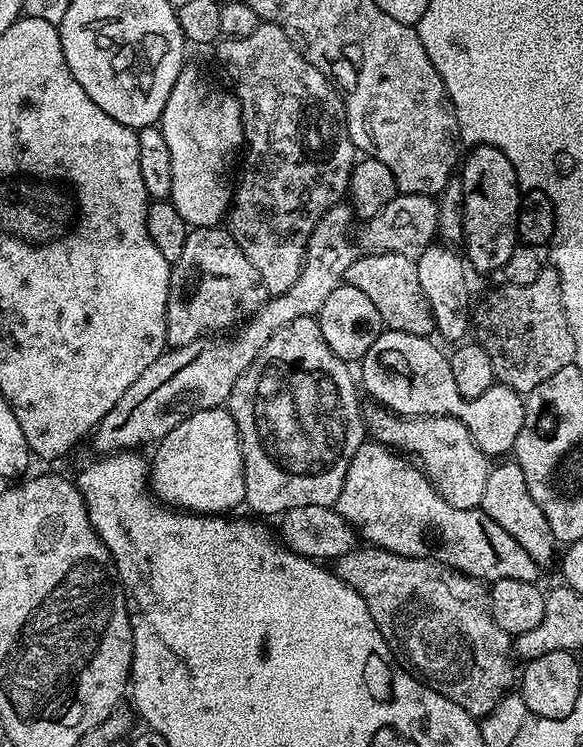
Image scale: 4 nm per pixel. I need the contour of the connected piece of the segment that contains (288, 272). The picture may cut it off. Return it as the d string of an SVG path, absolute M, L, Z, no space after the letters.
M261 22L258 26L258 30L254 30L254 34L246 34L246 38L221 39L219 43L215 45L214 51L216 51L217 58L220 59L221 66L228 71L229 78L236 83L234 95L240 100L240 109L242 110L242 118L244 119L242 167L239 169L238 179L234 184L232 207L229 208L226 217L226 231L234 238L234 242L238 242L242 254L246 254L246 258L250 258L254 270L258 270L258 274L264 283L265 293L271 294L272 296L281 296L290 286L294 286L298 274L304 269L304 249L308 246L308 239L314 230L314 226L318 226L322 214L326 214L334 205L341 203L341 201L345 199L348 191L348 179L352 173L352 165L355 164L358 159L358 153L350 138L350 130L346 122L346 110L344 109L344 97L338 91L336 85L333 84L328 77L323 76L323 74L296 49L294 42L290 42L288 35L286 35L277 24Z

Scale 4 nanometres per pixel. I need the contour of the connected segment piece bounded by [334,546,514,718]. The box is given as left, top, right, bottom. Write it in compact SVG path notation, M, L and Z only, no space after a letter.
M375 546L351 548L349 552L342 554L334 561L334 571L338 578L342 578L342 582L346 582L354 590L358 590L358 594L362 594L362 602L366 602L366 610L370 610L370 618L374 618L374 626L378 626L378 630L386 638L386 642L392 647L392 651L398 654L399 659L413 673L423 677L433 690L441 692L446 698L450 698L450 702L458 702L458 706L462 706L462 710L466 710L471 716L477 718L484 717L503 696L509 695L511 688L508 687L511 684L513 687L514 676L512 680L512 664L508 661L508 652L510 656L514 648L514 640L513 637L506 634L506 630L502 630L502 626L498 626L498 622L494 622L494 614L490 610L490 588L485 581L475 580L472 576L462 574L458 570L454 570L437 560L399 556L393 552L386 551L385 548Z

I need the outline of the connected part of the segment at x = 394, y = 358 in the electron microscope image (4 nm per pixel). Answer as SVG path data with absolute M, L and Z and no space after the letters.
M385 330L358 361L358 380L375 403L400 416L453 416L470 430L470 438L489 458L504 458L515 449L524 421L525 397L513 388L494 382L486 394L466 399L458 394L446 352L427 336Z

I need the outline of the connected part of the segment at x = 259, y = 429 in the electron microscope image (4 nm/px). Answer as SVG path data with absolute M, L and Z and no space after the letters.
M311 316L294 318L282 330L278 330L262 346L258 358L234 382L234 390L228 395L227 410L234 418L242 462L244 463L244 504L252 507L261 517L279 517L294 510L294 506L333 507L342 494L342 482L346 482L346 470L360 445L365 443L366 429L362 403L356 397L358 384L349 365L322 338L319 319Z

